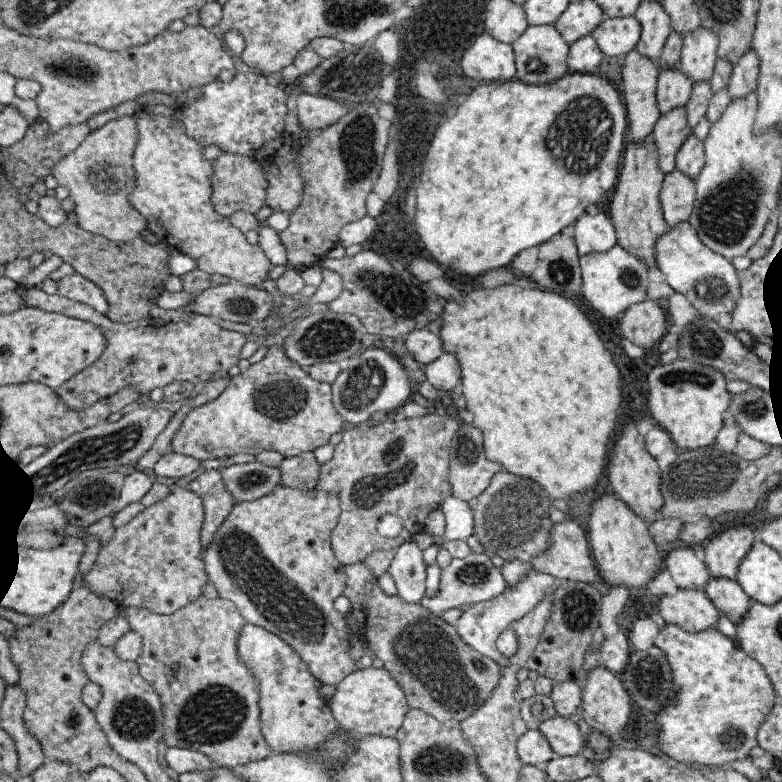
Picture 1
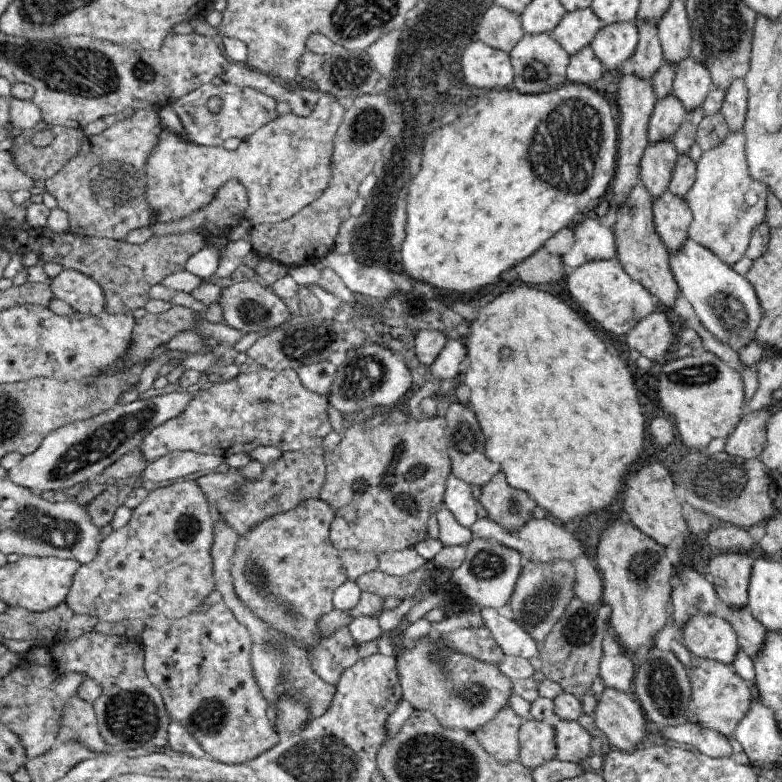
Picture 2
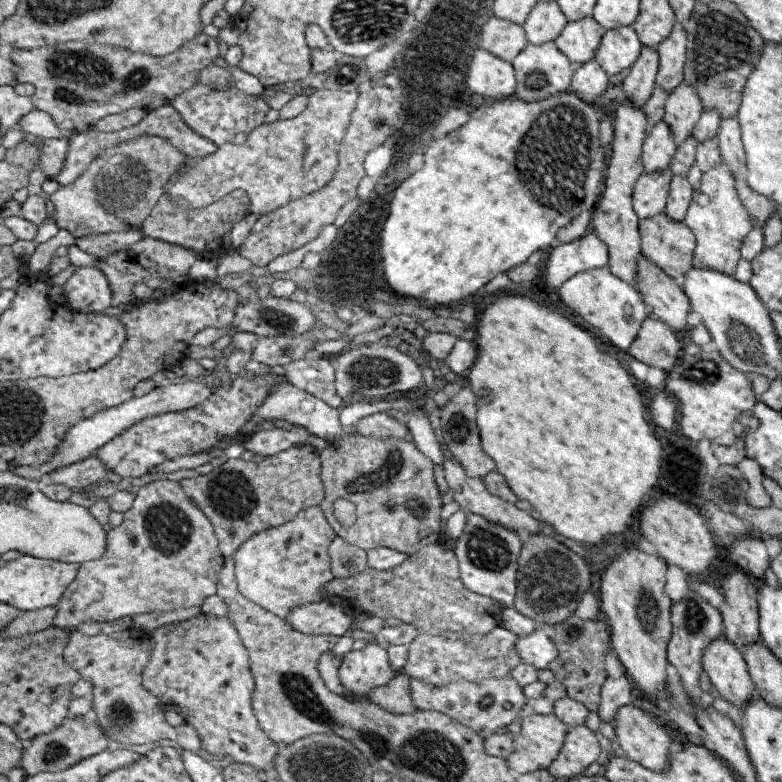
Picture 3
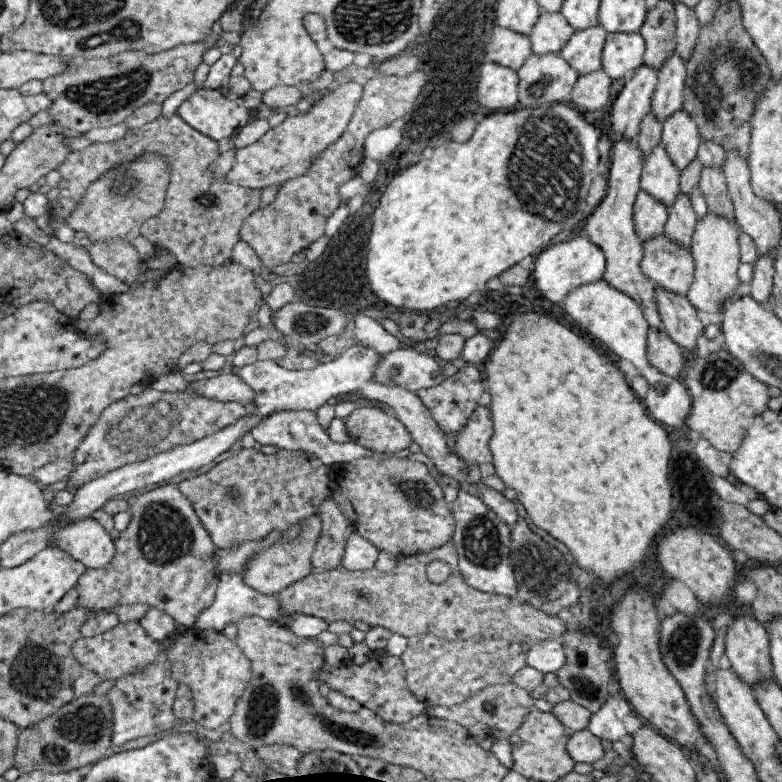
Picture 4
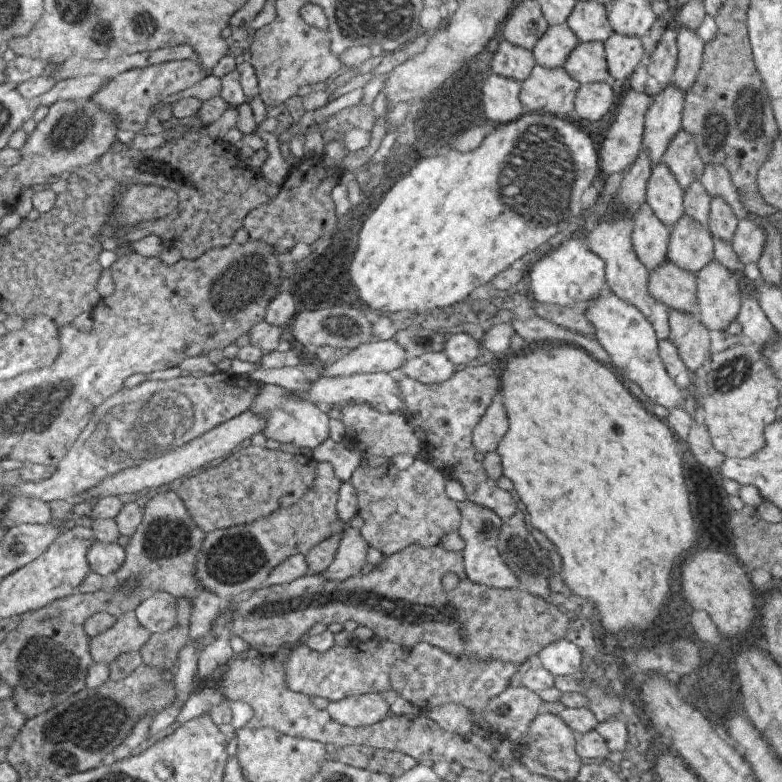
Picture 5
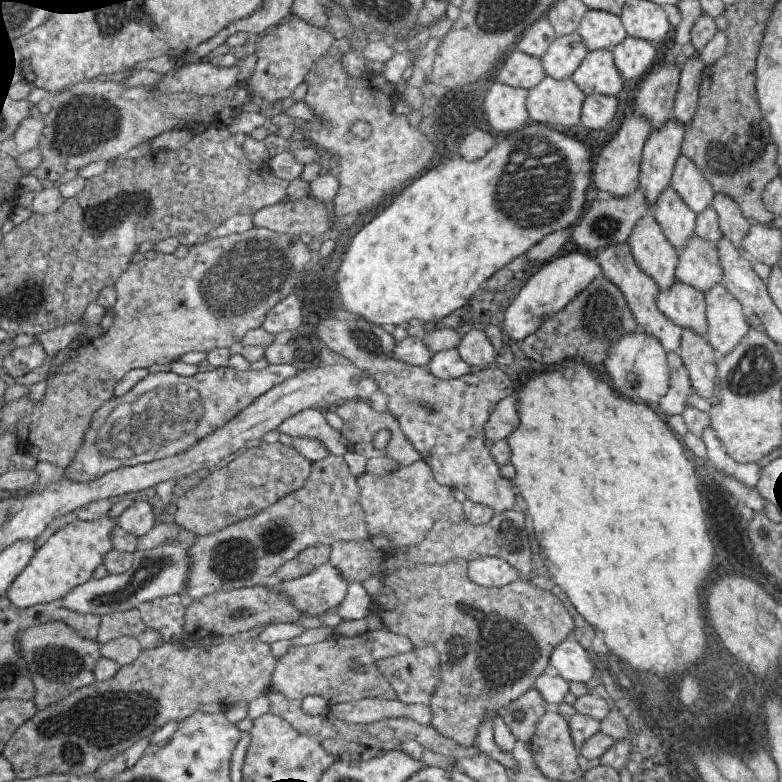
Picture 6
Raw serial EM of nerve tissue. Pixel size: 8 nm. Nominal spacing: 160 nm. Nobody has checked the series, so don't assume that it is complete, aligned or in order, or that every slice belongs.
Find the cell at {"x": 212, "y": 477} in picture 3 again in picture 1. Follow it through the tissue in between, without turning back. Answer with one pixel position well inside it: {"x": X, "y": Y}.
{"x": 300, "y": 472}

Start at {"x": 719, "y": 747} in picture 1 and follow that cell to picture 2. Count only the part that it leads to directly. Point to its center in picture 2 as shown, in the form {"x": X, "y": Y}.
{"x": 718, "y": 699}

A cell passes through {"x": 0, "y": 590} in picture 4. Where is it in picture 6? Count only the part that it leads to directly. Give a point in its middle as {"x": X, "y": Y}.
{"x": 69, "y": 559}

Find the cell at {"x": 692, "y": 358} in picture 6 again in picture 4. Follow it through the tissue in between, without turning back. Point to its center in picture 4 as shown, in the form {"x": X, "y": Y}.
{"x": 679, "y": 319}

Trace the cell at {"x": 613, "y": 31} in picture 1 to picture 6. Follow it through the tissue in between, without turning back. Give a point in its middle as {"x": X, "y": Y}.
{"x": 633, "y": 58}

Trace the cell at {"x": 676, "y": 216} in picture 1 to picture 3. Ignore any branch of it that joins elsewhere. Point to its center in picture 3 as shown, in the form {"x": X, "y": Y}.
{"x": 671, "y": 245}

